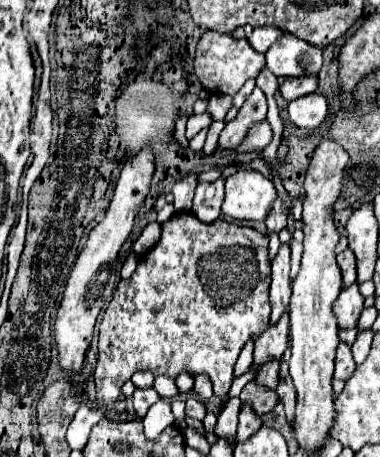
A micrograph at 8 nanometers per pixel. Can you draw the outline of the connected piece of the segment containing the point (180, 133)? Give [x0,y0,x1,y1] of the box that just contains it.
[174,115,189,149]

